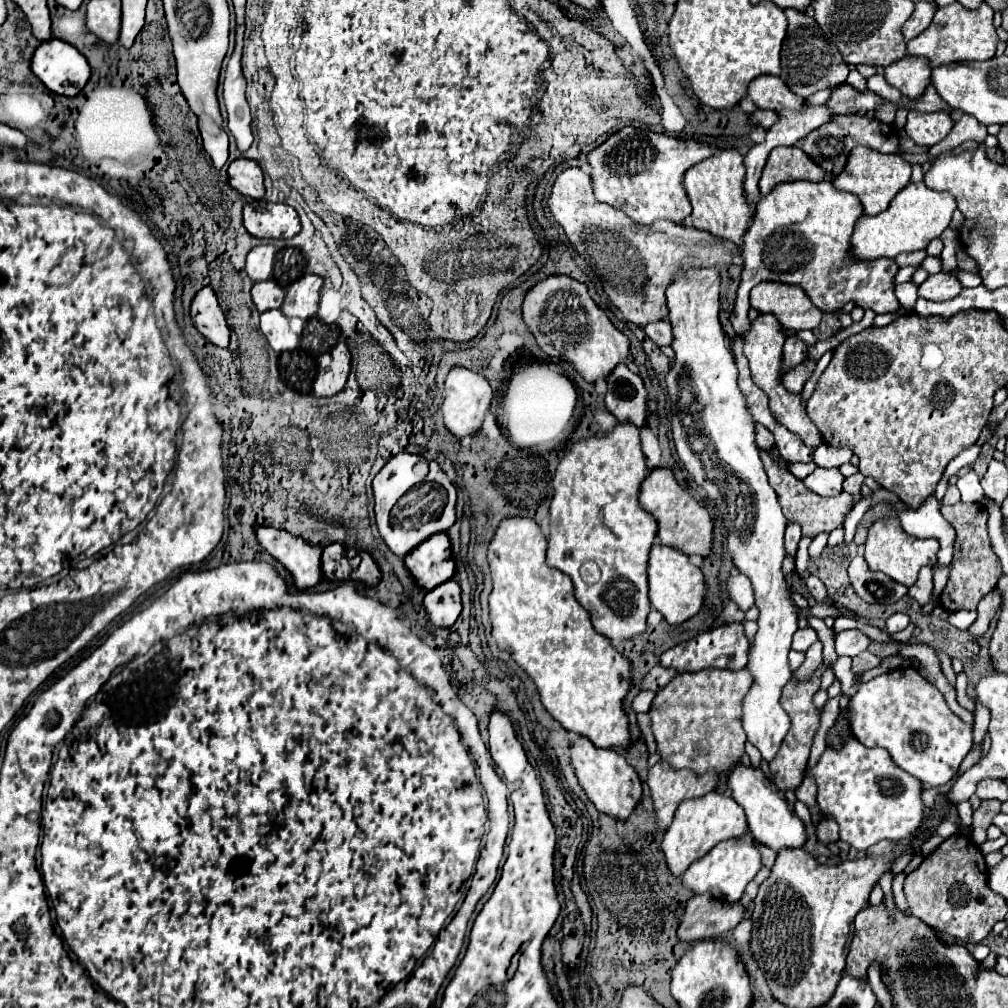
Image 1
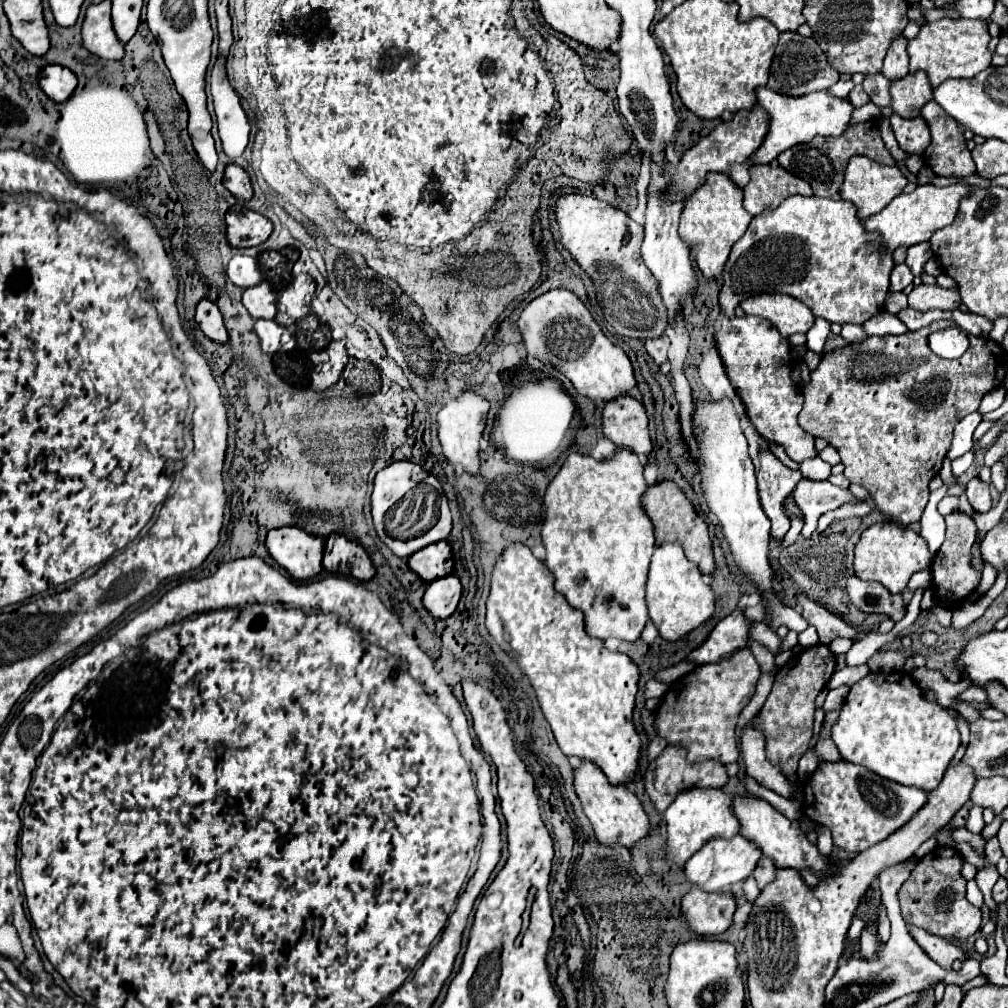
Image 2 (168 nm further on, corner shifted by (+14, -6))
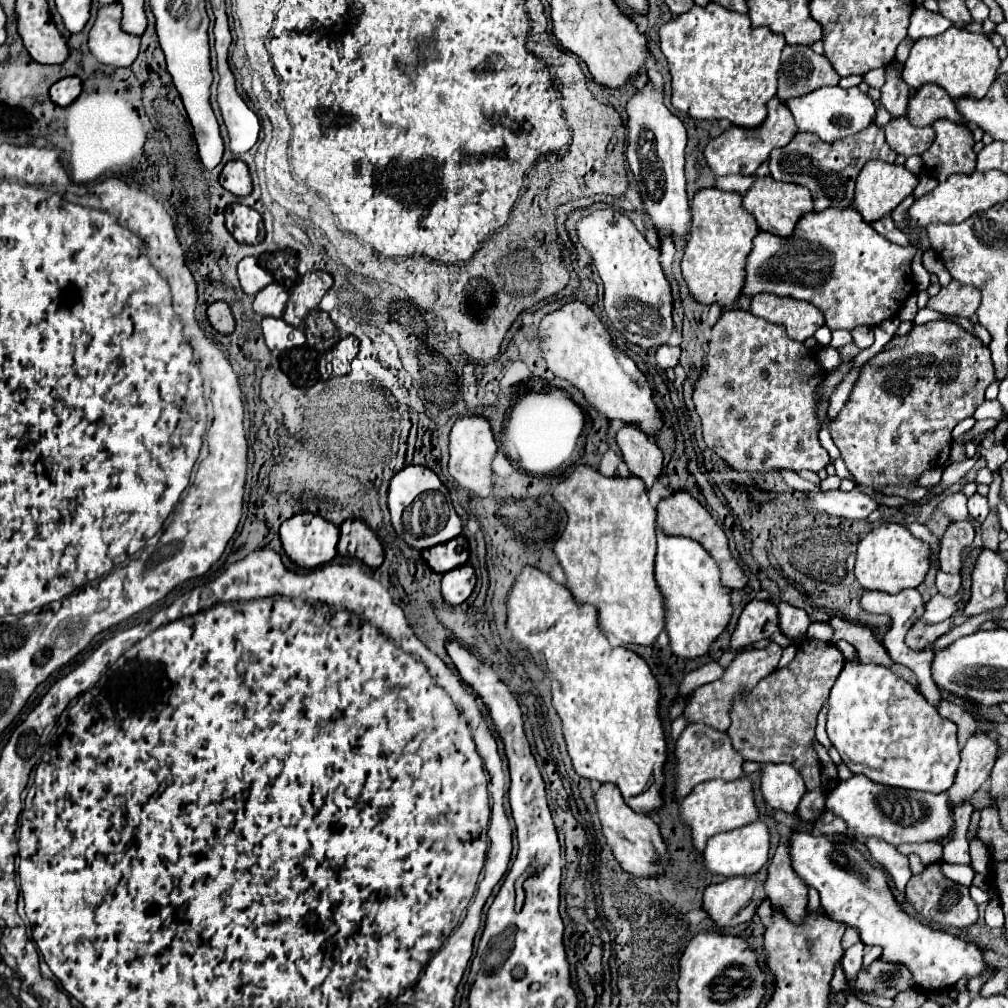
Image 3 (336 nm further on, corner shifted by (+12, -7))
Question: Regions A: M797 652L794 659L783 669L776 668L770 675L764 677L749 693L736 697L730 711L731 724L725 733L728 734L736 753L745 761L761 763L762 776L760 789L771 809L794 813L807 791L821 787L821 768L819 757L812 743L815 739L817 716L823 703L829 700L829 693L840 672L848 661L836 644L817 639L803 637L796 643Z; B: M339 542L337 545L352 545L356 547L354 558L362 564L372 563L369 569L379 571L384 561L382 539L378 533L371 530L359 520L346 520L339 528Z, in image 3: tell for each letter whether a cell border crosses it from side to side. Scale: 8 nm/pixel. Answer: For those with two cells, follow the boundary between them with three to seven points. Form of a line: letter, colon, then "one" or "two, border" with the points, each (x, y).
A: two, border (763, 764), (769, 761), (787, 762), (803, 778), (807, 790)
B: one

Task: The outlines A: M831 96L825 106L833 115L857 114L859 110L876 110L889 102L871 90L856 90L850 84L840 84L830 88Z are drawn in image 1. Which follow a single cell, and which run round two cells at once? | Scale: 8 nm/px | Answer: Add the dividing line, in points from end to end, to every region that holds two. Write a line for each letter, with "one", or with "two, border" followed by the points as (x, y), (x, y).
A: one

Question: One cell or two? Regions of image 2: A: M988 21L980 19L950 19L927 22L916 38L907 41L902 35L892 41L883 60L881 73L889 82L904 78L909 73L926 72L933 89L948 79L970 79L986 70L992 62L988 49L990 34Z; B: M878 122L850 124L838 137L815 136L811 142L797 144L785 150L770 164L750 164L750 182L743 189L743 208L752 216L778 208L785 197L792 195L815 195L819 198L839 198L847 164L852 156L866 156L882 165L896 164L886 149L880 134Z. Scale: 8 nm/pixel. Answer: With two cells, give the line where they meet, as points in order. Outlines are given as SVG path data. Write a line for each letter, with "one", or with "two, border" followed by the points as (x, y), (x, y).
A: two, border (907, 41), (905, 51), (908, 57), (909, 72)
B: two, border (776, 160), (786, 171), (803, 179), (809, 185), (813, 194)

